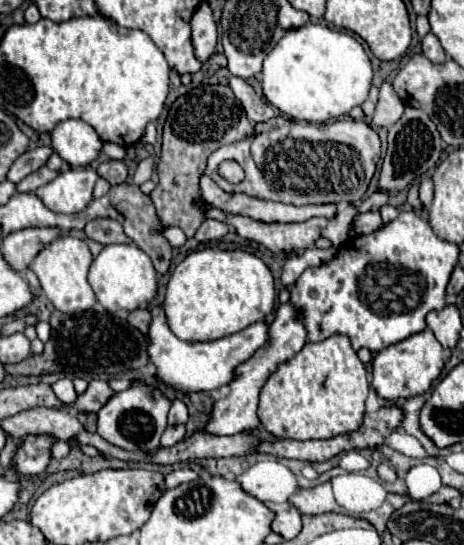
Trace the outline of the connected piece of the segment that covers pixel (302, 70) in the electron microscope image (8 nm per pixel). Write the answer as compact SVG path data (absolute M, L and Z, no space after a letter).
M309 23L285 33L271 49L263 61L261 87L265 99L285 115L297 121L325 123L361 105L367 99L371 79L371 63L355 37L325 25Z

